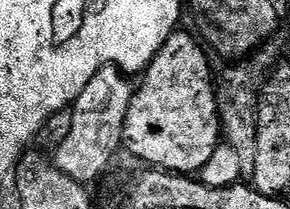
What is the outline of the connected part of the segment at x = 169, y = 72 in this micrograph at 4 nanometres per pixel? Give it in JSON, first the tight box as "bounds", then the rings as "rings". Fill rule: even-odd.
{"bounds":[123,30,221,174],"rings":[[[177,30],[158,50],[155,58],[142,73],[144,81],[132,93],[132,101],[126,110],[123,147],[132,156],[156,170],[173,174],[196,174],[210,161],[217,145],[221,143],[220,115],[216,105],[216,85],[212,78],[212,67],[204,49],[186,30]]]}

